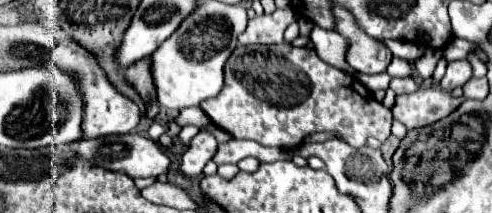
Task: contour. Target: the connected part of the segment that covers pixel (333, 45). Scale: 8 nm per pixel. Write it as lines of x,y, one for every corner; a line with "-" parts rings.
313,26
311,30
311,42
317,50
317,54
321,59
331,66
349,73
354,74
353,69
345,60
345,50
347,50
347,40
343,36
339,36
333,30
323,30
319,26

